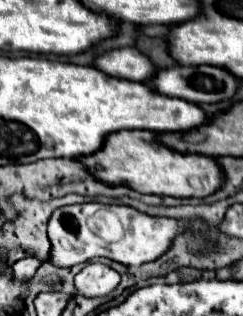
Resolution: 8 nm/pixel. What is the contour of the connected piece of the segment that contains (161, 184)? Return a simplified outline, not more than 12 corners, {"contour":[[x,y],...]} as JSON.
{"contour":[[118,130],[76,160],[108,186],[202,198],[224,182],[214,158],[156,132]]}

